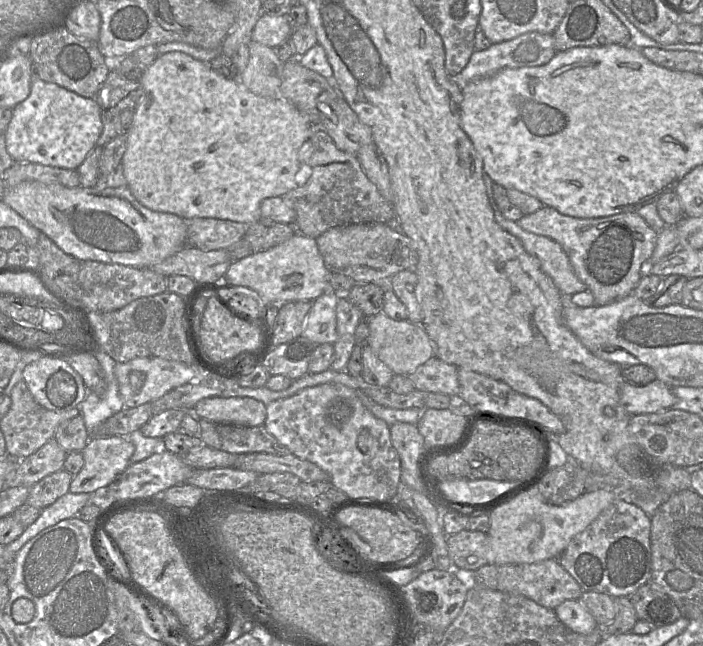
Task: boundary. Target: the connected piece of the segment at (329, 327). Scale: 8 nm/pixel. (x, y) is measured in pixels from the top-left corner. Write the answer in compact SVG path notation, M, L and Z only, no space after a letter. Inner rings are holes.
M326 291L312 302L302 334L315 344L334 344L338 336L336 307L339 296Z

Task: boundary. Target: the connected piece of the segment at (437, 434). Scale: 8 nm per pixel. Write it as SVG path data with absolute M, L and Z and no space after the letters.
M448 408L424 409L417 427L423 436L427 452L457 445L461 440L465 421L465 416L454 414Z

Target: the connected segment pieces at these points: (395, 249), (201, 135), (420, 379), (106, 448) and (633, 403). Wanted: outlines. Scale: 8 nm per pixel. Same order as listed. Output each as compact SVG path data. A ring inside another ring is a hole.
M381 223L333 227L317 237L316 243L329 271L347 275L356 283L387 283L396 273L414 269L419 260L416 245L409 237Z
M169 52L156 58L142 73L143 95L134 110L132 126L127 133L126 150L122 158L123 173L132 195L146 208L163 213L175 214L185 220L193 218L215 218L239 223L253 224L261 219L261 202L270 197L284 197L286 193L302 185L306 180L303 164L305 143L314 130L308 118L292 103L281 96L269 99L255 95L238 80L226 79L216 74L208 64L183 52Z
M435 356L408 376L415 388L425 393L459 396L458 367Z
M91 437L81 451L84 465L80 472L73 477L69 492L75 494L93 493L98 488L107 487L128 467L134 451L135 446L128 437Z
M657 379L643 386L624 381L620 400L631 416L660 413L673 408L676 403L673 389Z

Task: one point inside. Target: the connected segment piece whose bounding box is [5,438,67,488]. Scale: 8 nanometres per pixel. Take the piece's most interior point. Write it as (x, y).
(48, 459)

